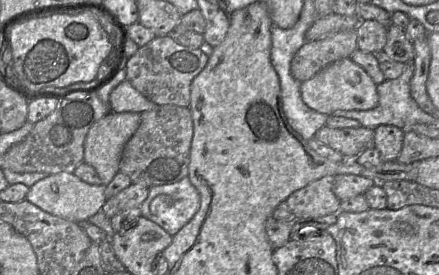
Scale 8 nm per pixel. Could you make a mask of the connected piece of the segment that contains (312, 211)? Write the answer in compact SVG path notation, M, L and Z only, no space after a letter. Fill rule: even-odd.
M324 176L292 193L266 222L267 238L274 249L285 245L296 223L313 221L340 212L341 201L333 192L334 176Z

